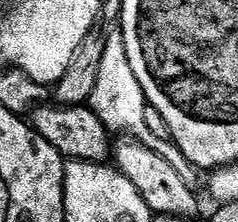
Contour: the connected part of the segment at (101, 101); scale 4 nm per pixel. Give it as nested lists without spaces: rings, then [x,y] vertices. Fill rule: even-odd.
[[[108,32],[105,55],[101,59],[101,75],[97,75],[97,87],[91,96],[89,108],[103,120],[108,130],[123,129],[119,131],[128,137],[134,137],[149,151],[156,152],[161,159],[165,159],[177,171],[177,174],[181,175],[185,183],[192,187],[198,186],[197,183],[201,177],[200,170],[191,165],[189,159],[185,159],[185,155],[177,148],[174,141],[157,139],[157,135],[153,135],[149,127],[145,127],[145,107],[147,105],[147,97],[143,93],[141,83],[137,83],[137,75],[133,75],[133,67],[129,67],[129,55],[125,51],[122,32]]]

